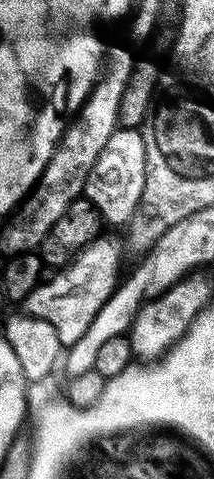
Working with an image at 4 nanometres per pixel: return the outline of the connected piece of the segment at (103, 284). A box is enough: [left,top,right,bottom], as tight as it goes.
[21,237,120,348]

